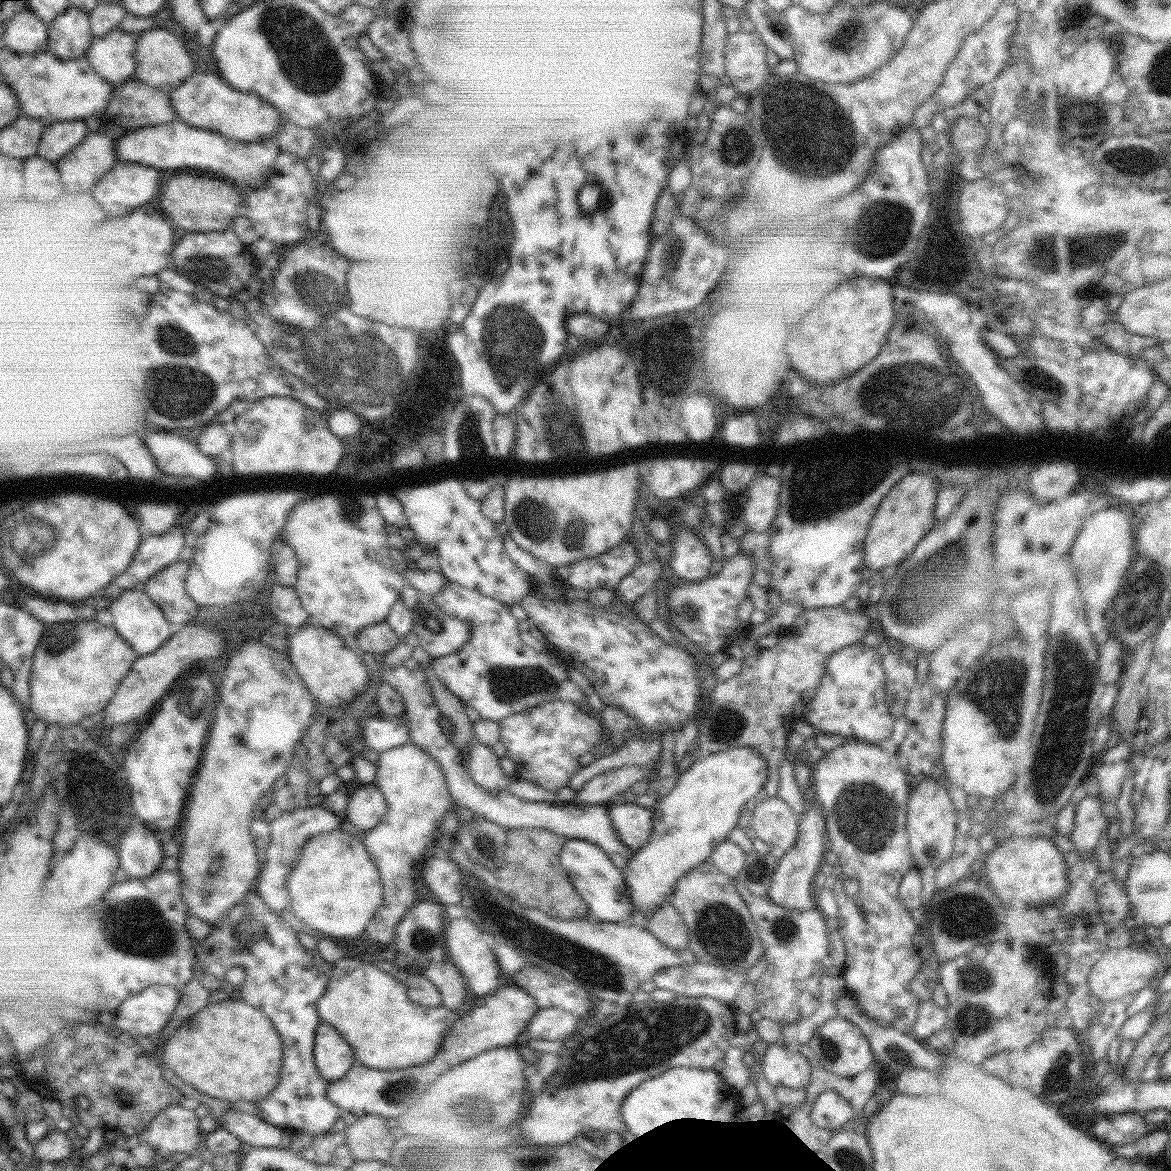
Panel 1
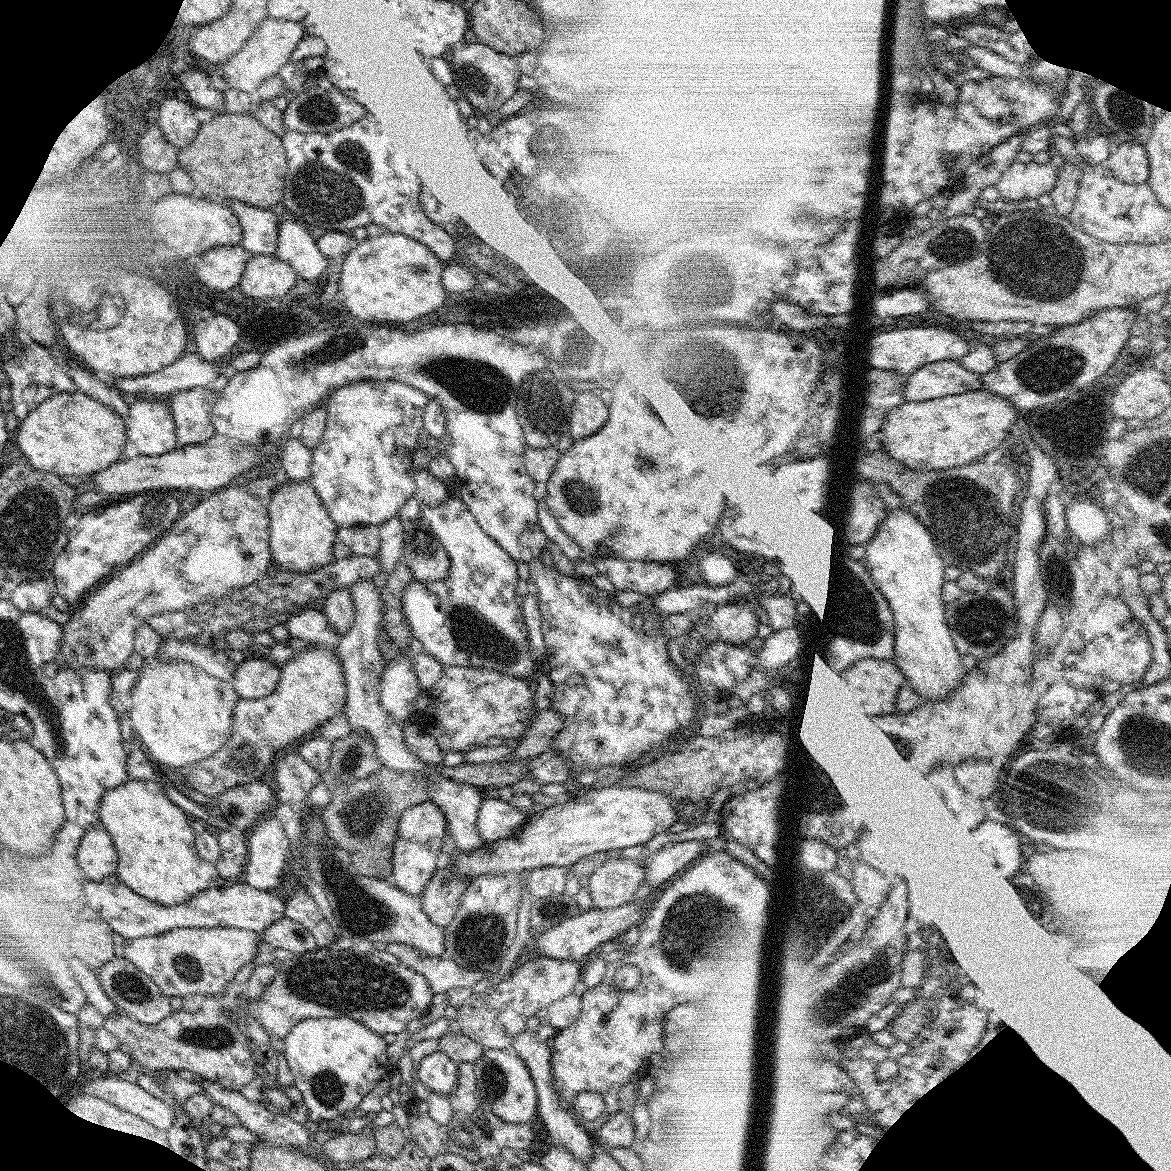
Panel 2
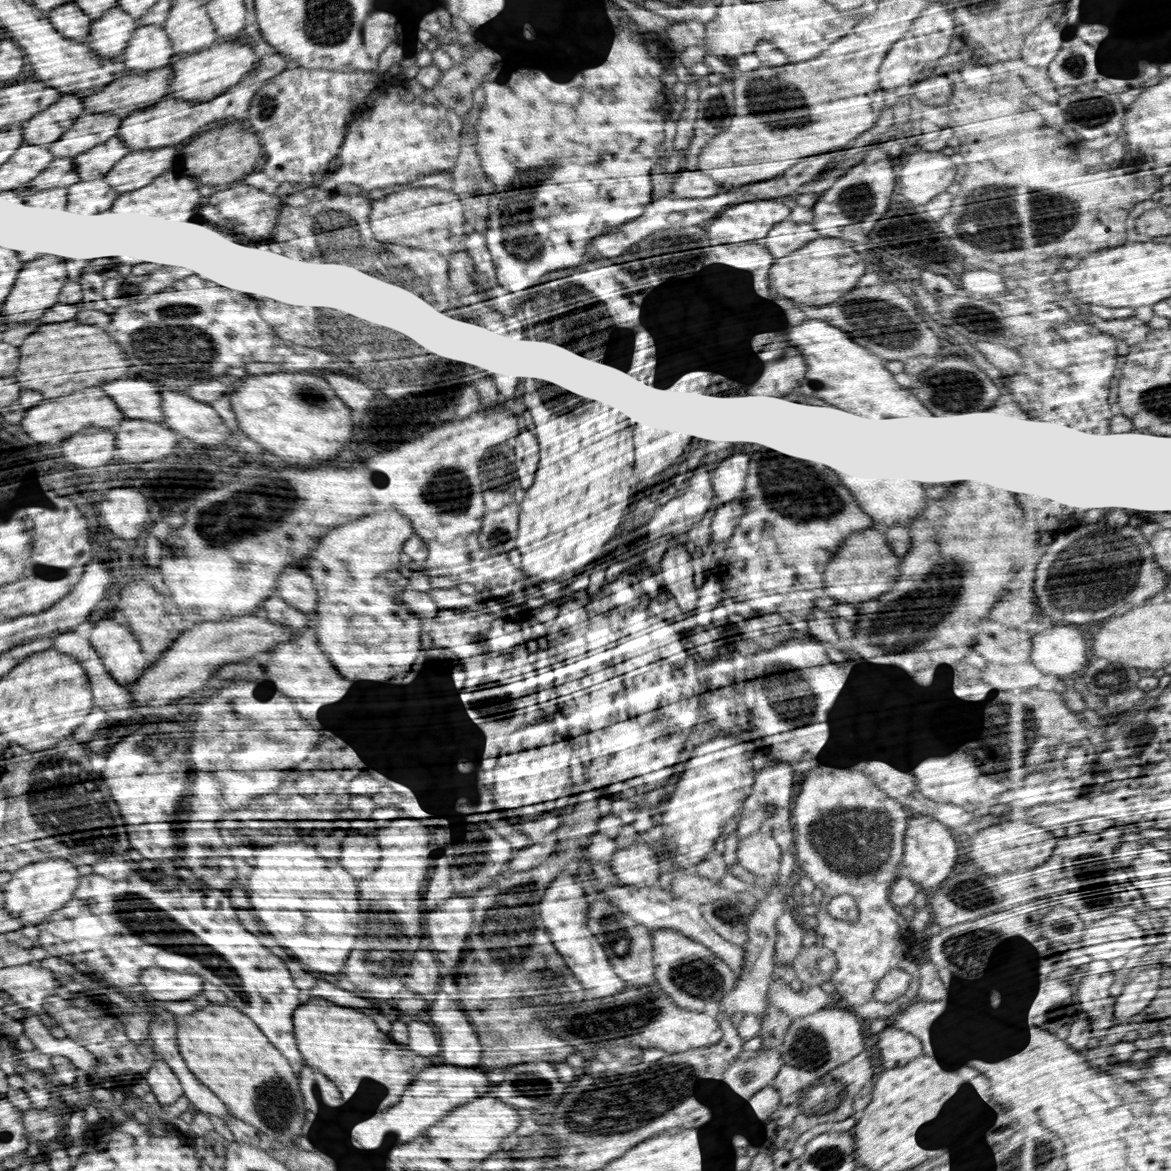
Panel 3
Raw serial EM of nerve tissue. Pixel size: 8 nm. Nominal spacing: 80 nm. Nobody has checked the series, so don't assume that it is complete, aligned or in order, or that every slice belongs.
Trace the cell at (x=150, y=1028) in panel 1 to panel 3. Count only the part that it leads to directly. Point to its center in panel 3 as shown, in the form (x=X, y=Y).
(x=160, y=984)

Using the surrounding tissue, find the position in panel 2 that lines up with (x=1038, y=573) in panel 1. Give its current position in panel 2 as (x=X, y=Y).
(x=885, y=863)

